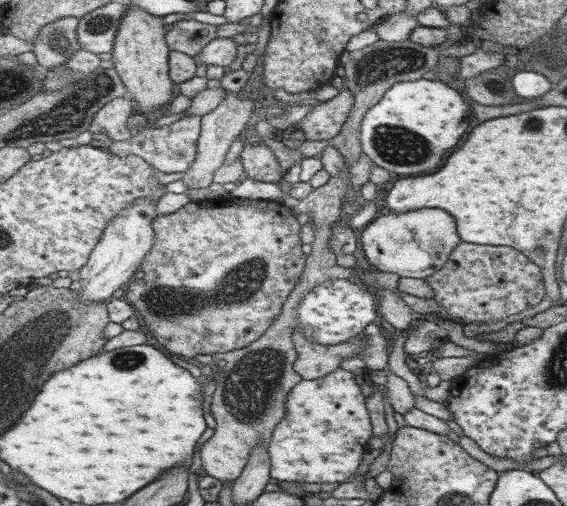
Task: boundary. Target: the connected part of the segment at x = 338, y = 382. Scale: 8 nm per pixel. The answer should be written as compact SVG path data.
M338 367L318 379L300 379L287 396L285 405L285 416L267 446L273 468L271 480L311 484L339 484L347 480L355 472L365 444L371 438L365 398L353 382L353 374Z

